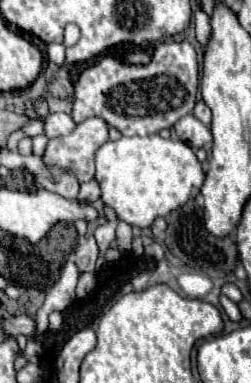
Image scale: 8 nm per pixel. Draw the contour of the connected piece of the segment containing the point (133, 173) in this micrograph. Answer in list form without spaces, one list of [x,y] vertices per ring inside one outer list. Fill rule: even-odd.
[[[170,129],[146,137],[120,137],[118,141],[106,141],[96,151],[96,177],[94,177],[102,189],[102,203],[110,209],[114,209],[116,217],[120,221],[126,221],[134,227],[150,227],[156,217],[166,217],[170,211],[184,205],[190,197],[196,197],[200,193],[200,187],[204,183],[204,171],[198,163],[194,151],[184,145],[179,139],[172,139]]]

